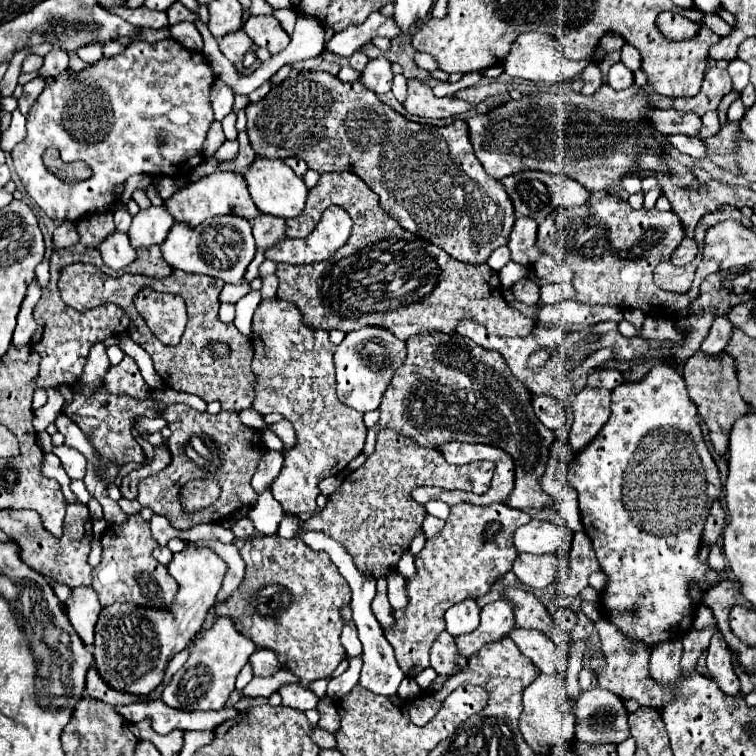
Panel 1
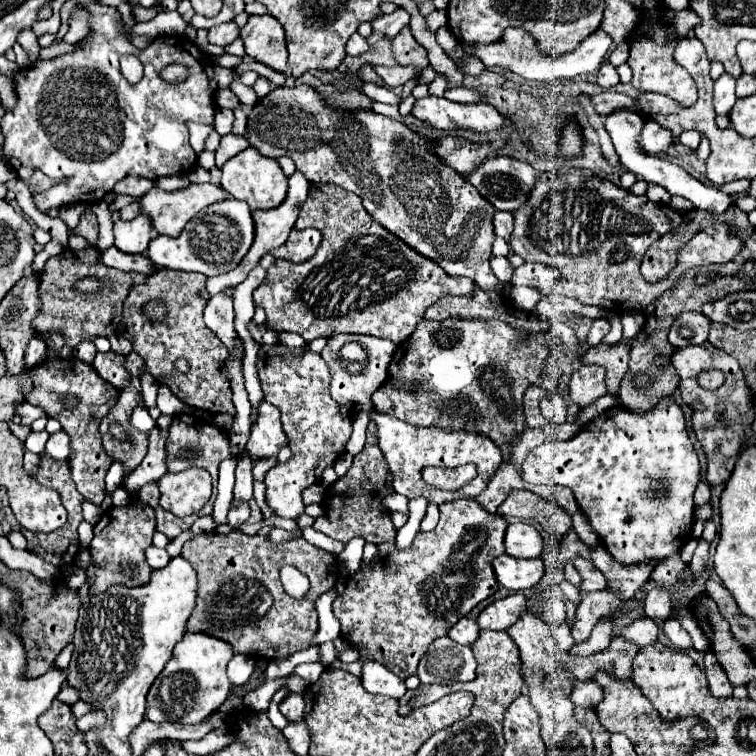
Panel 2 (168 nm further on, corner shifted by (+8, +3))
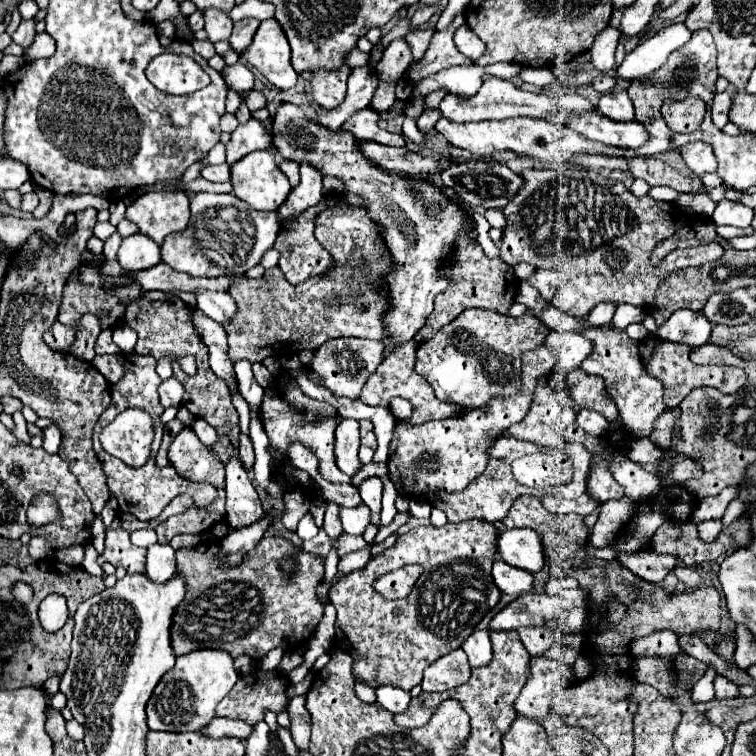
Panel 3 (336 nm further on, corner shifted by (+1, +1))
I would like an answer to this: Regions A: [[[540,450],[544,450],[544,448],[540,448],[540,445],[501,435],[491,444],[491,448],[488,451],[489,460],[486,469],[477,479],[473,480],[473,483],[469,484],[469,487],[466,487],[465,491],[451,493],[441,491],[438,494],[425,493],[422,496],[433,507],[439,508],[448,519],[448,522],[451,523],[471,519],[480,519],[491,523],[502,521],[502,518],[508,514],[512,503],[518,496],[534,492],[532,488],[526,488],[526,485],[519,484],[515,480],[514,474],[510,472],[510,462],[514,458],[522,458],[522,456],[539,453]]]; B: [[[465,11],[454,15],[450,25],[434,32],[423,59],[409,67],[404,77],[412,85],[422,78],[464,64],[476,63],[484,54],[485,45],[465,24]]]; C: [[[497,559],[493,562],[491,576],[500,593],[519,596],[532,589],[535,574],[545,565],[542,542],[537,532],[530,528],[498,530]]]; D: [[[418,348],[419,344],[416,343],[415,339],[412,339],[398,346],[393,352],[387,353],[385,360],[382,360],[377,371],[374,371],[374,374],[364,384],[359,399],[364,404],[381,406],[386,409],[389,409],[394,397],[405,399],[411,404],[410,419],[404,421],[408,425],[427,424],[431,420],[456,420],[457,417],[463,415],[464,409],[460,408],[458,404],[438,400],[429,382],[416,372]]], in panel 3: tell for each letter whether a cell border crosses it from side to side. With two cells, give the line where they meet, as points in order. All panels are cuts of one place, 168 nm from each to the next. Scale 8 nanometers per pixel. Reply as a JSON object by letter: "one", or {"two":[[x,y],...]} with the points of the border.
{"A":"one","B":{"two":[[464,22],[453,34],[452,38],[457,49],[471,62]]},"C":{"two":[[497,558],[513,567],[529,571],[534,575]]},"D":"one"}

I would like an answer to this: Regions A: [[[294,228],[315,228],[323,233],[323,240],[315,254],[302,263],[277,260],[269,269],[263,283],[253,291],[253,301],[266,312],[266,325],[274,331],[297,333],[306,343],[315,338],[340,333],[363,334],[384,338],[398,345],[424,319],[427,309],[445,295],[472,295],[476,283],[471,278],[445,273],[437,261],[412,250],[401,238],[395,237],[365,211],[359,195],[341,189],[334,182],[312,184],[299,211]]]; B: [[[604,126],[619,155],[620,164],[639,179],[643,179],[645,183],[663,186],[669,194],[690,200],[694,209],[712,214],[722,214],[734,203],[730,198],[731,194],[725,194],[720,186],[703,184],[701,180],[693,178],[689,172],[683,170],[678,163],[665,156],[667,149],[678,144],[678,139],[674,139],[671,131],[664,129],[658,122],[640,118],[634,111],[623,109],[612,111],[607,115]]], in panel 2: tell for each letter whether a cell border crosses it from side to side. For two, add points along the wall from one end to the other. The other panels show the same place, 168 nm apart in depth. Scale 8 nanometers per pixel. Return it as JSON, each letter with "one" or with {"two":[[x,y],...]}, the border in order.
{"A":"one","B":{"two":[[645,119],[638,137],[639,144],[649,153],[664,155]]}}

